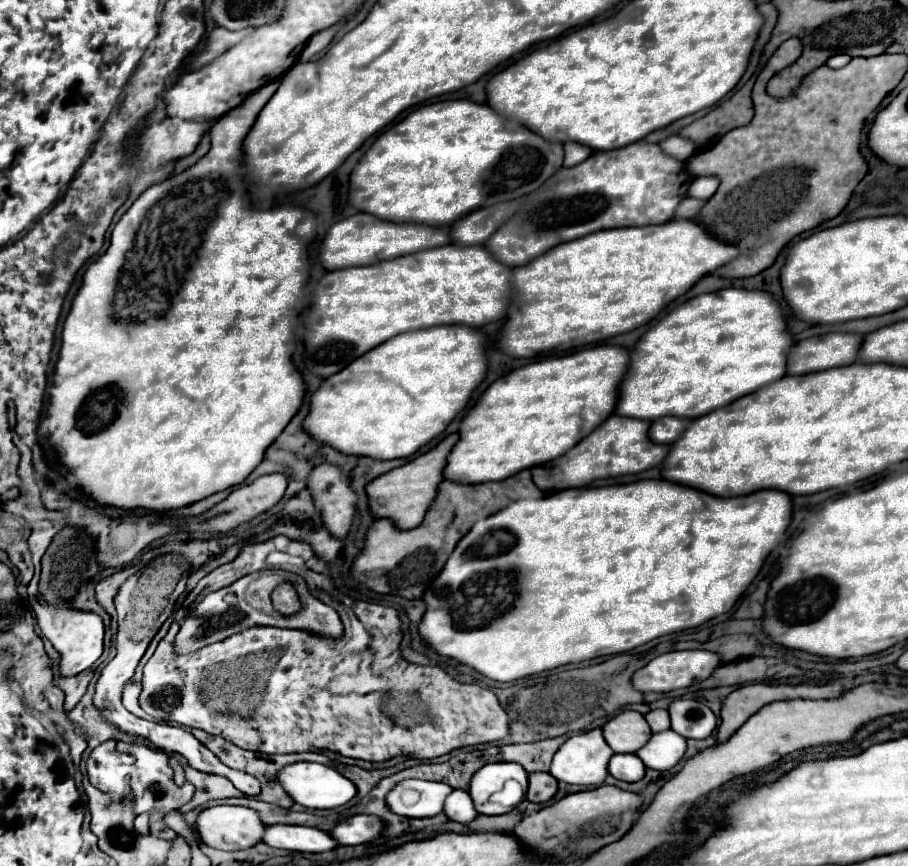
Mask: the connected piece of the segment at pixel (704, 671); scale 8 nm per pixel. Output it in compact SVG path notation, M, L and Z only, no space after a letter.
M696 649L696 651L670 651L670 653L658 655L646 667L638 669L634 673L634 677L632 677L632 683L642 693L650 693L650 691L668 693L668 691L674 691L674 689L684 689L684 687L698 685L700 681L708 679L720 665L722 665L720 655L718 653L712 653L712 651L706 651L706 649Z

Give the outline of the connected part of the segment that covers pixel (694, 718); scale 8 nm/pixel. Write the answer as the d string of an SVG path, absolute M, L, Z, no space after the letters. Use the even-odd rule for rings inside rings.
M676 699L668 707L672 729L686 739L706 739L716 729L716 715L696 699Z

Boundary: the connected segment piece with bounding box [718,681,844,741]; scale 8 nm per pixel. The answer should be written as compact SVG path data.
M836 681L824 683L824 685L810 685L810 683L800 683L800 685L766 685L766 683L754 683L736 689L734 693L728 695L728 699L722 705L722 725L718 727L718 741L726 741L738 727L742 727L756 711L760 711L764 705L782 701L782 699L828 699L828 697L838 697L842 693L842 685Z

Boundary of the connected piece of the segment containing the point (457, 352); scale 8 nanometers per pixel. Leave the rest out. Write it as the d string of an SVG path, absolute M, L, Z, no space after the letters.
M438 325L400 333L354 359L336 375L324 379L320 389L312 393L304 429L322 443L348 455L366 455L384 461L410 457L422 445L442 435L450 421L466 409L472 393L488 371L486 345L486 335L466 325Z

